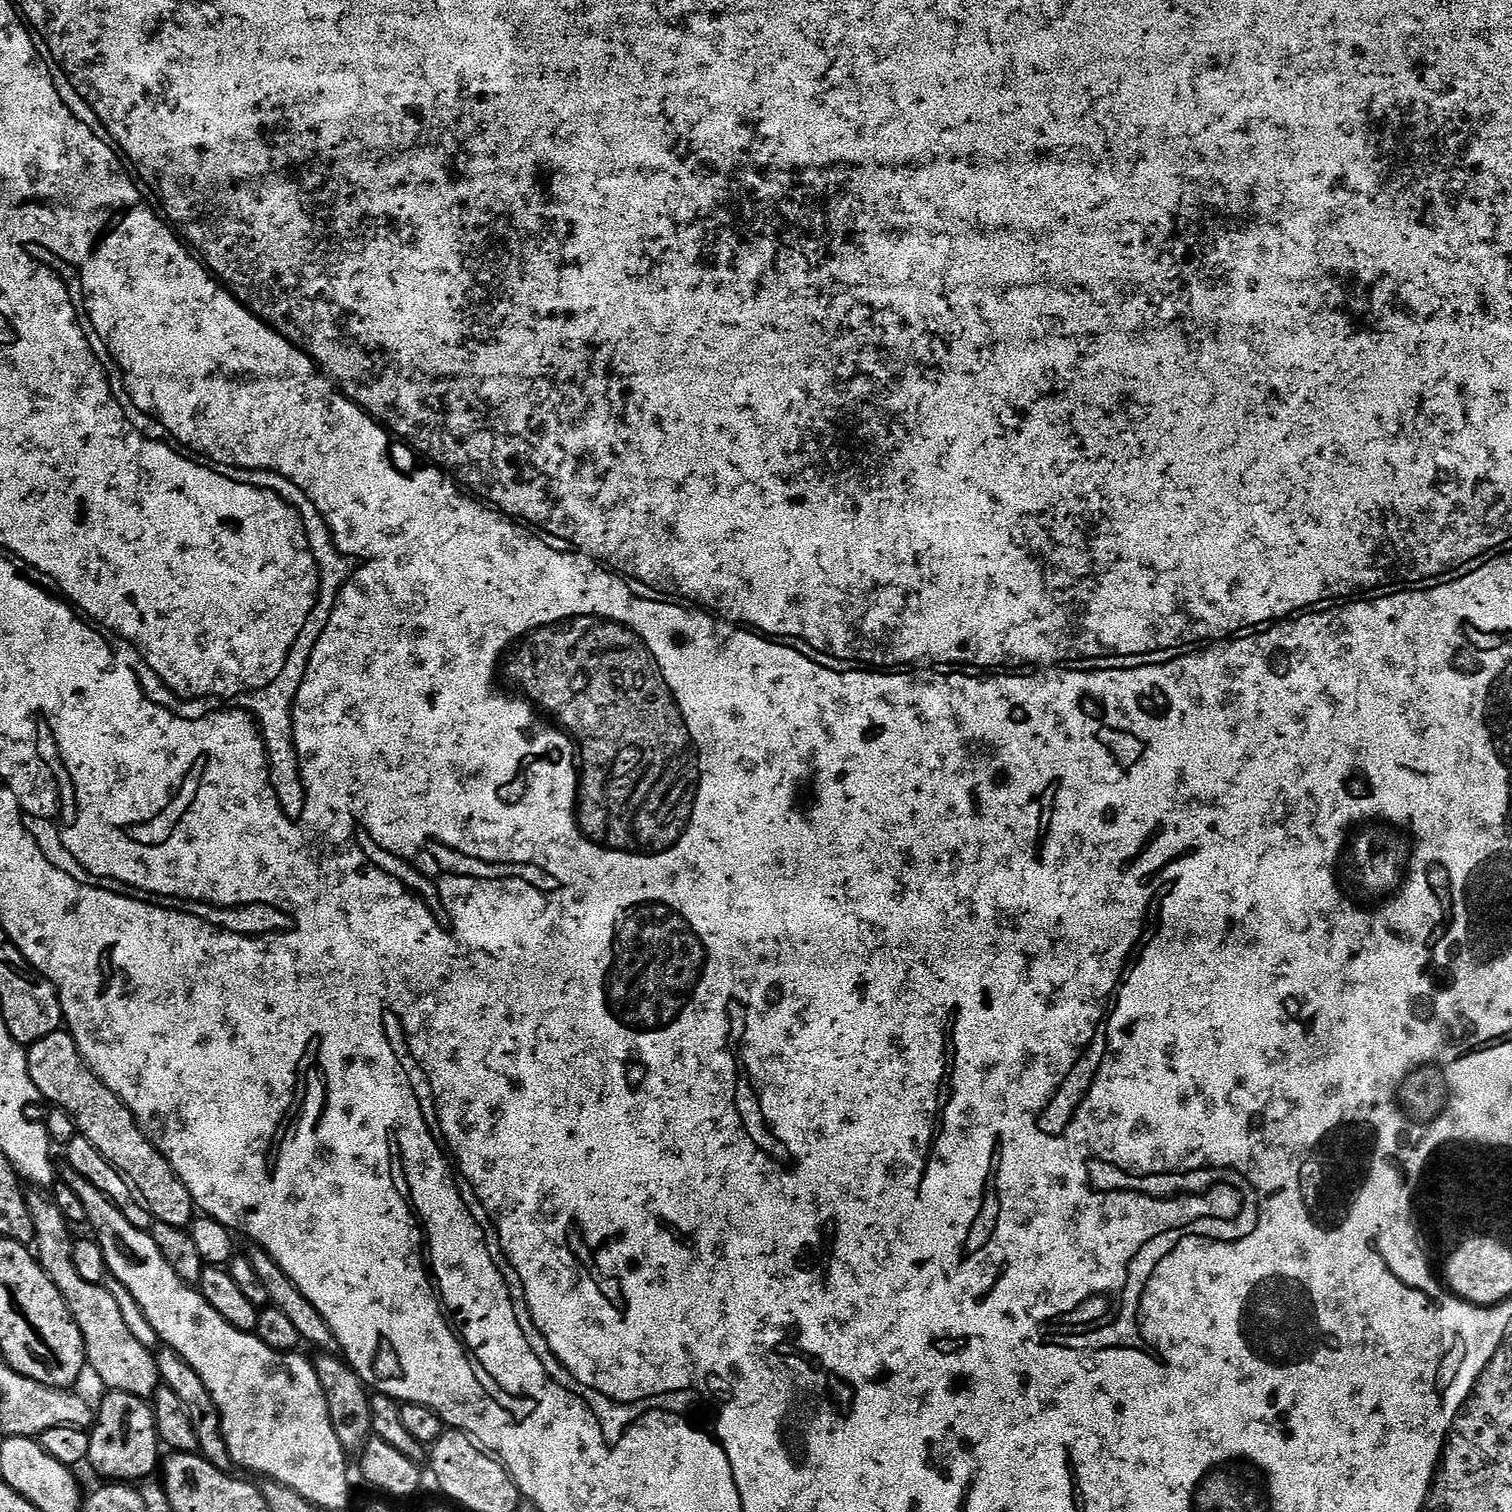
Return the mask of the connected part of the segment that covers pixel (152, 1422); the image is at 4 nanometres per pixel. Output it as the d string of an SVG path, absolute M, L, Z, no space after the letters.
M125 1392L107 1393L108 1397L95 1409L92 1427L88 1432L90 1450L87 1467L92 1467L108 1482L137 1482L157 1471L162 1460L162 1445L156 1432L156 1419L149 1401Z

